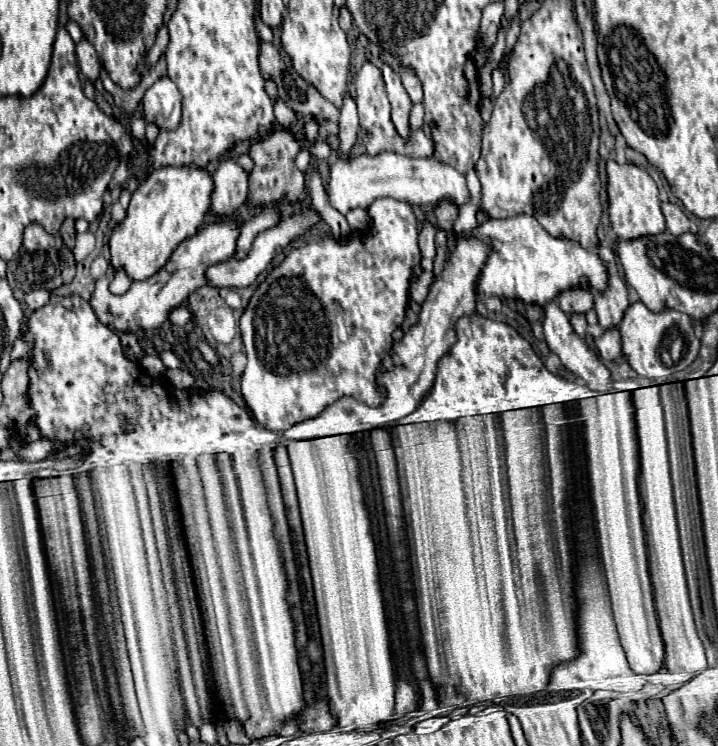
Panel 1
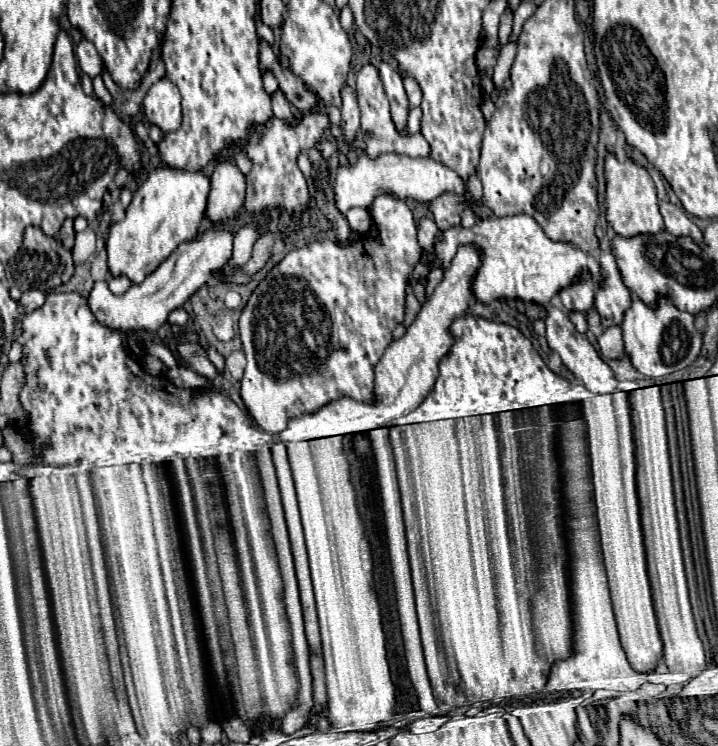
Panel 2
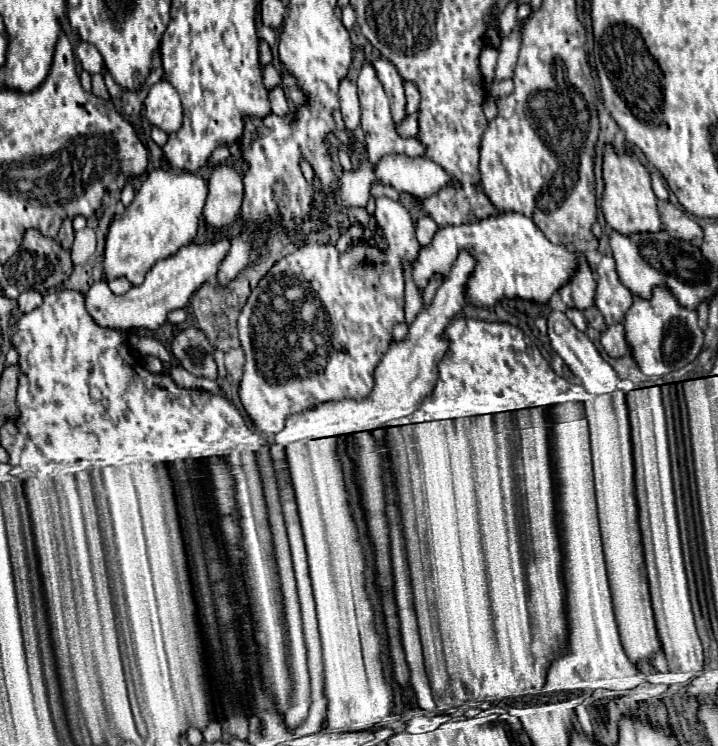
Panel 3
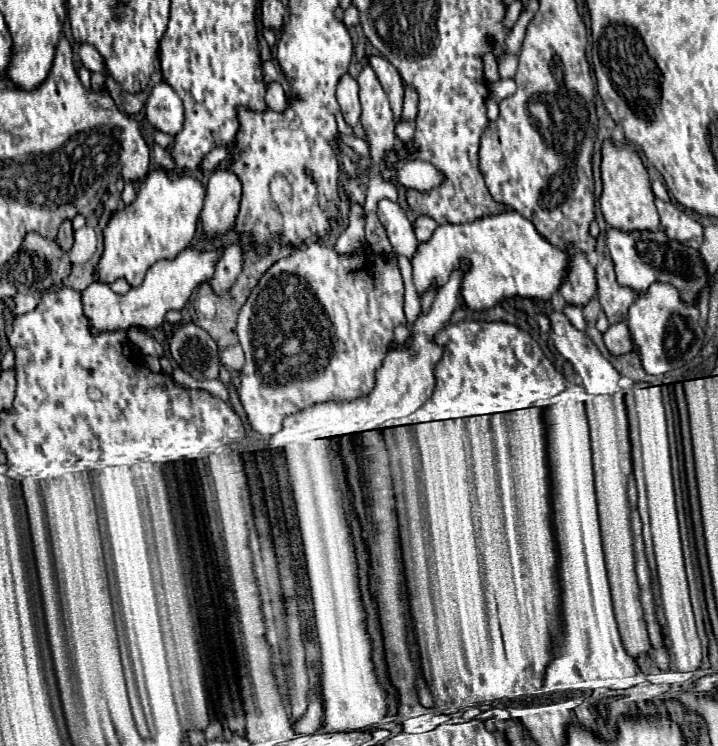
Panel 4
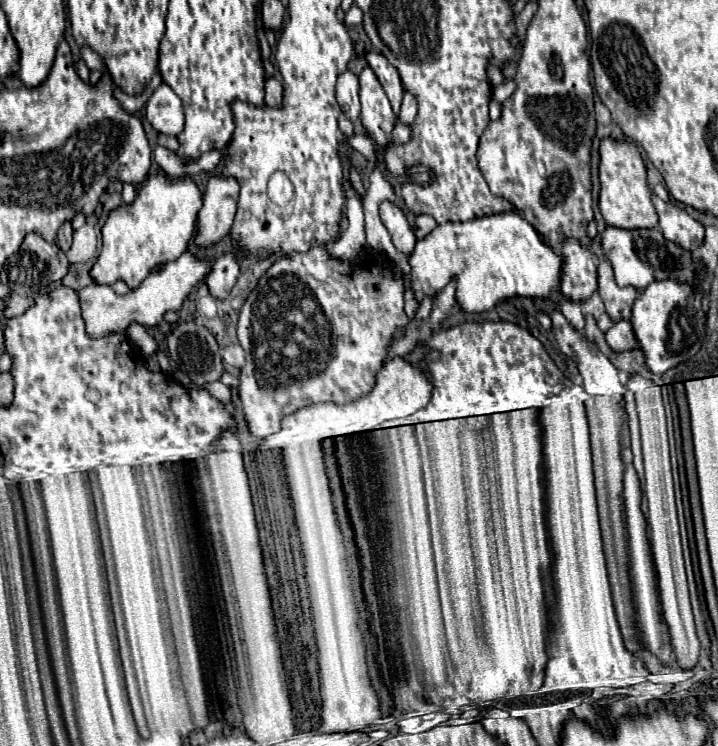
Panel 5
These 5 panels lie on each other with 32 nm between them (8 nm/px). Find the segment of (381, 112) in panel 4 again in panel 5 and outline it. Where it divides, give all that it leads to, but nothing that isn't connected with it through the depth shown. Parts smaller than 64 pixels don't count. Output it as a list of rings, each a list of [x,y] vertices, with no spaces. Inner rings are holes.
[[[364,68],[360,72],[360,104],[362,104],[362,124],[376,138],[378,144],[386,146],[390,134],[394,130],[394,112],[388,96],[384,96],[384,88],[376,80],[372,68]]]

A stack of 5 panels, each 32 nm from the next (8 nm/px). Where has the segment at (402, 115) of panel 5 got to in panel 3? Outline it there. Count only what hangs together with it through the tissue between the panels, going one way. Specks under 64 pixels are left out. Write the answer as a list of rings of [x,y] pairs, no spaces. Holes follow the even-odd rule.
[[[404,82],[404,88],[406,88],[406,116],[410,116],[410,114],[414,114],[418,110],[420,92],[412,82]]]

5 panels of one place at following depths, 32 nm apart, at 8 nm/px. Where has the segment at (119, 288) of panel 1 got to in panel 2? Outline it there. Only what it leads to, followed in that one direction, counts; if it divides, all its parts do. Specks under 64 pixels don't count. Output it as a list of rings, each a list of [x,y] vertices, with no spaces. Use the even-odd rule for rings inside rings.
[[[118,276],[118,278],[112,278],[108,284],[110,284],[110,290],[112,290],[114,294],[124,294],[124,292],[130,288],[132,282],[130,282],[126,276]]]

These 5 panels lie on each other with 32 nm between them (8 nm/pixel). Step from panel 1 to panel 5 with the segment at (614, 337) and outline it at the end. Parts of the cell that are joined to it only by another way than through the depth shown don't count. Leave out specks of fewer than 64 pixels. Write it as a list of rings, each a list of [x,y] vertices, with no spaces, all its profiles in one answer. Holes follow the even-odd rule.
[[[626,320],[616,322],[616,324],[606,332],[606,340],[608,340],[610,348],[616,350],[616,352],[624,352],[624,350],[638,348],[638,344],[636,344],[636,334],[632,332],[632,324],[626,322]]]

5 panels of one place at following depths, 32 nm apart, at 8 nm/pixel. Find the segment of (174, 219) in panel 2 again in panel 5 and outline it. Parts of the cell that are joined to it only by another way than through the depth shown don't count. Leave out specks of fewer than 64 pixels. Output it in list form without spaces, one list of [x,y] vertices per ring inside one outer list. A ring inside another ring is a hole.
[[[166,174],[148,176],[148,180],[140,186],[134,202],[114,208],[110,212],[108,220],[104,222],[104,226],[102,226],[104,244],[102,244],[102,252],[100,252],[98,260],[94,262],[94,266],[90,270],[92,280],[96,284],[108,284],[108,286],[122,280],[122,282],[126,282],[128,288],[138,288],[142,284],[144,276],[148,276],[148,272],[152,272],[152,268],[156,268],[160,264],[168,264],[168,260],[176,260],[176,256],[180,256],[180,252],[184,252],[188,248],[188,242],[194,238],[196,214],[198,214],[200,206],[202,206],[202,194],[190,178],[170,180]]]

